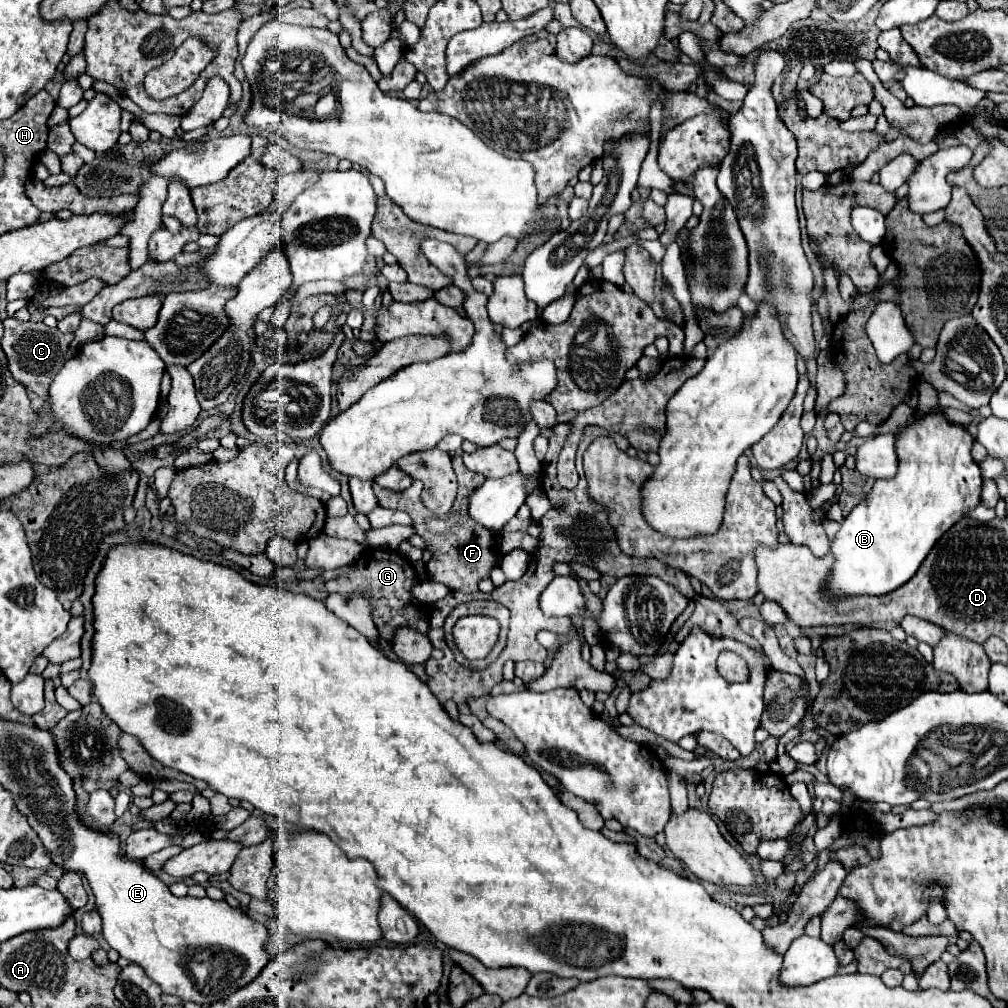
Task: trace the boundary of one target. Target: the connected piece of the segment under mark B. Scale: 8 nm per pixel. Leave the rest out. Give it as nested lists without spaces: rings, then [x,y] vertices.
[[[941,409],[929,411],[925,415],[913,413],[913,423],[897,437],[897,457],[899,469],[891,481],[877,479],[869,495],[843,519],[841,529],[831,541],[831,555],[835,557],[831,573],[823,583],[823,595],[831,601],[845,597],[871,595],[881,597],[903,583],[907,583],[935,545],[935,541],[961,519],[963,511],[979,505],[981,501],[981,469],[971,457],[971,435],[961,427],[943,419]]]

